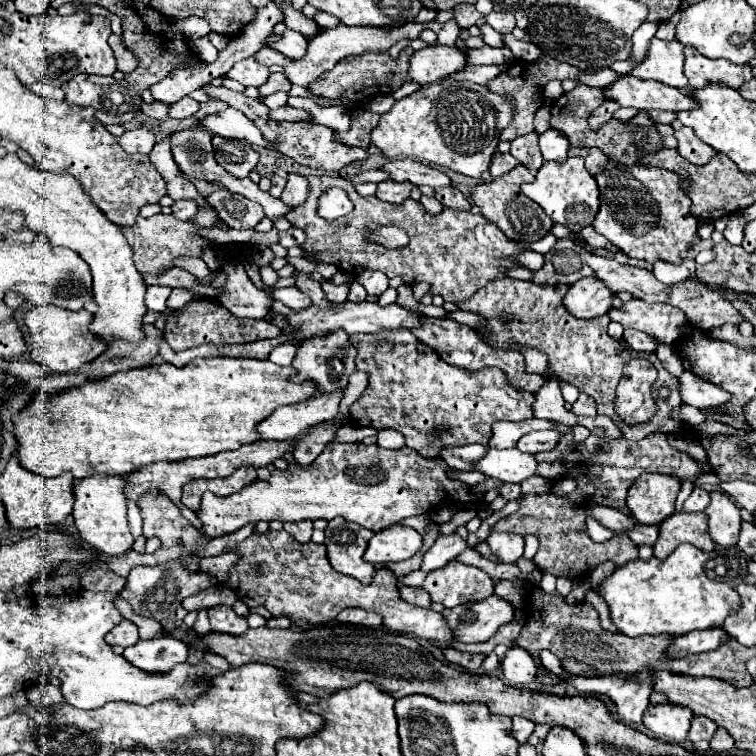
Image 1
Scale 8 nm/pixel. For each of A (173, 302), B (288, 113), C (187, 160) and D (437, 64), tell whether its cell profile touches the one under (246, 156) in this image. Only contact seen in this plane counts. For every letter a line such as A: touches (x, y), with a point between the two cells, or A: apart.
A: apart
B: apart
C: touches (222, 166)
D: apart

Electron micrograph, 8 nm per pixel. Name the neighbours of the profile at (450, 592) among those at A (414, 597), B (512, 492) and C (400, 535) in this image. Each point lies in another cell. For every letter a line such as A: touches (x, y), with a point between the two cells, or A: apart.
A: touches (427, 592)
B: apart
C: apart

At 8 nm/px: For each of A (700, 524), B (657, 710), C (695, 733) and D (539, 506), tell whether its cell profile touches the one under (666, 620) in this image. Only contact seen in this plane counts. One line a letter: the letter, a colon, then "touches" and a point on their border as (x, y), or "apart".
A: touches (683, 543)
B: apart
C: apart
D: touches (626, 562)

